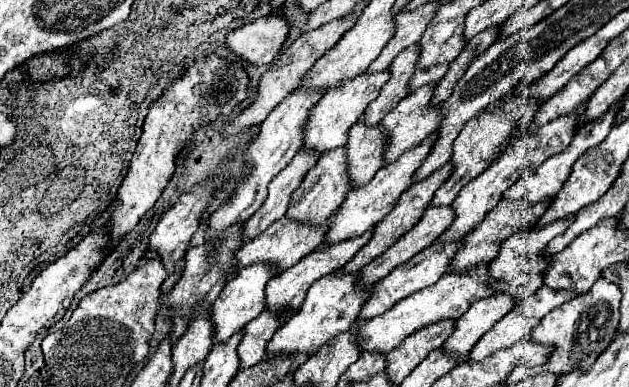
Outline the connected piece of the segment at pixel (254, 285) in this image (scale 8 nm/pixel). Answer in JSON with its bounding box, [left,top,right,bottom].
[210,264,272,344]

